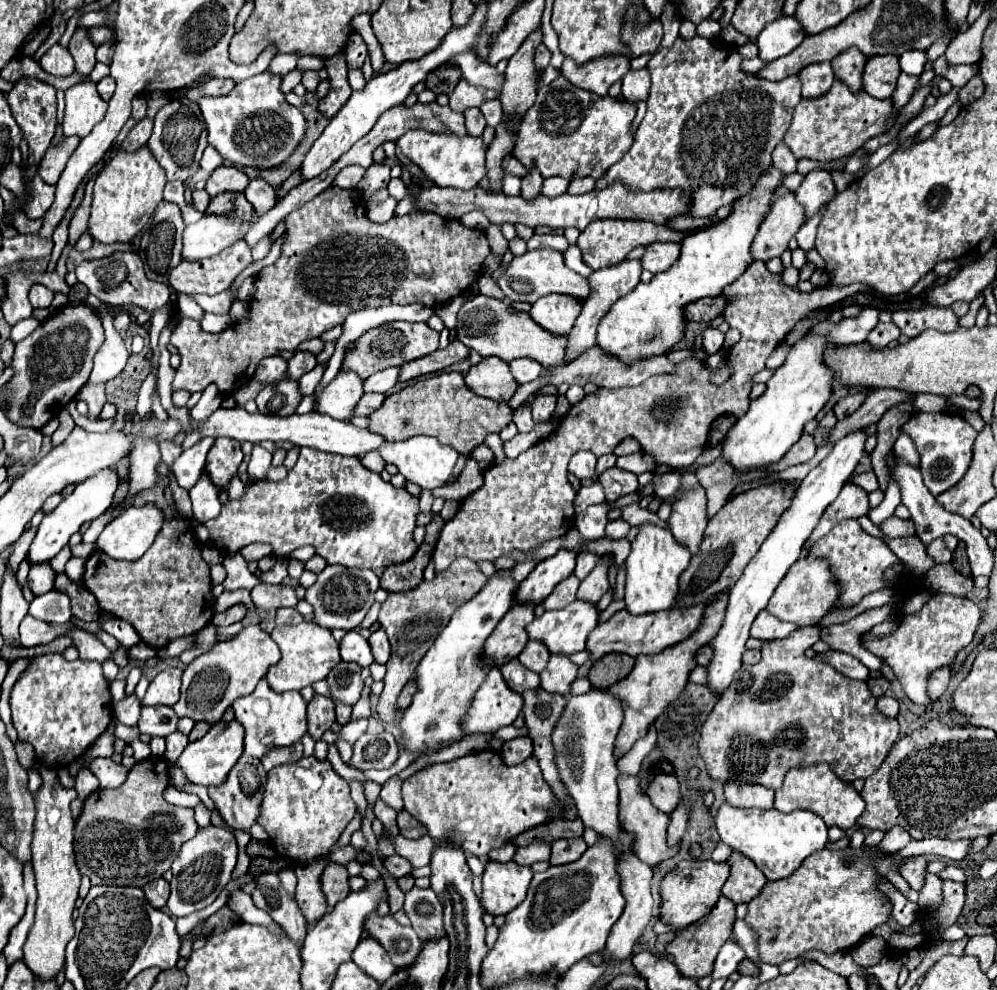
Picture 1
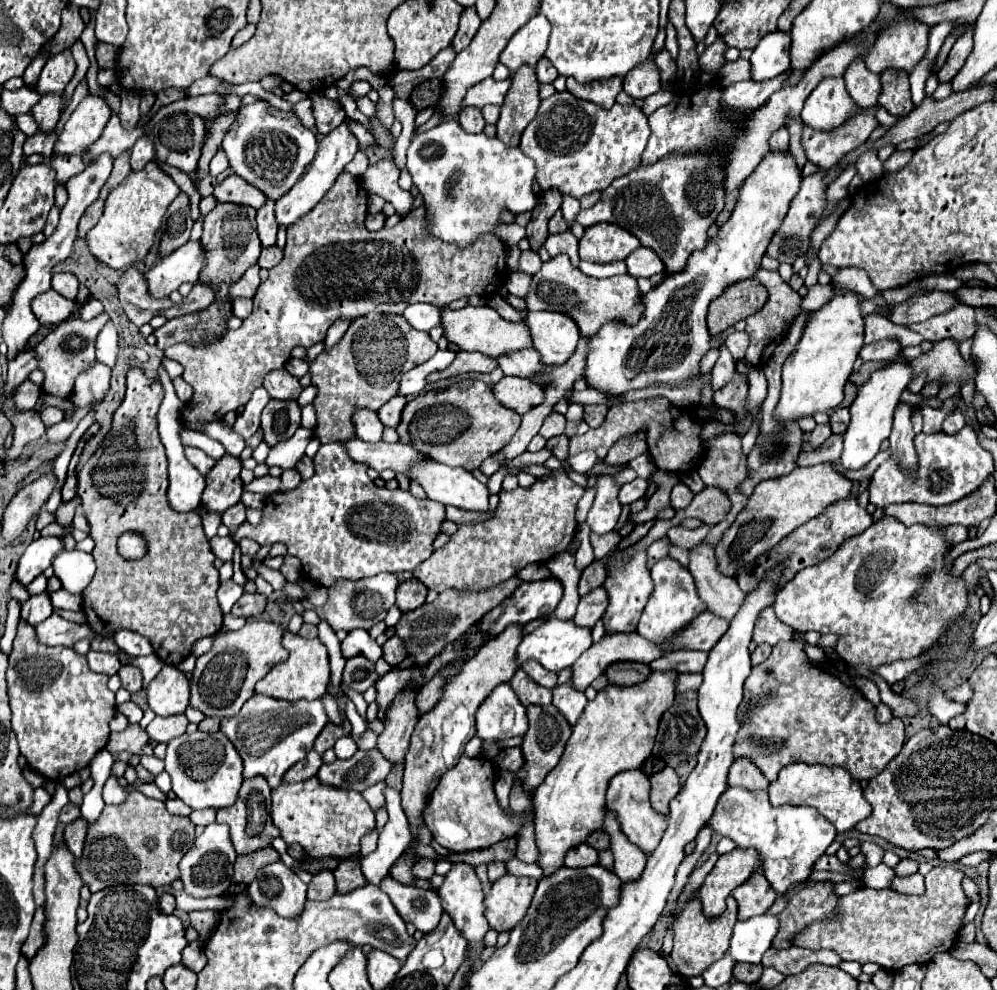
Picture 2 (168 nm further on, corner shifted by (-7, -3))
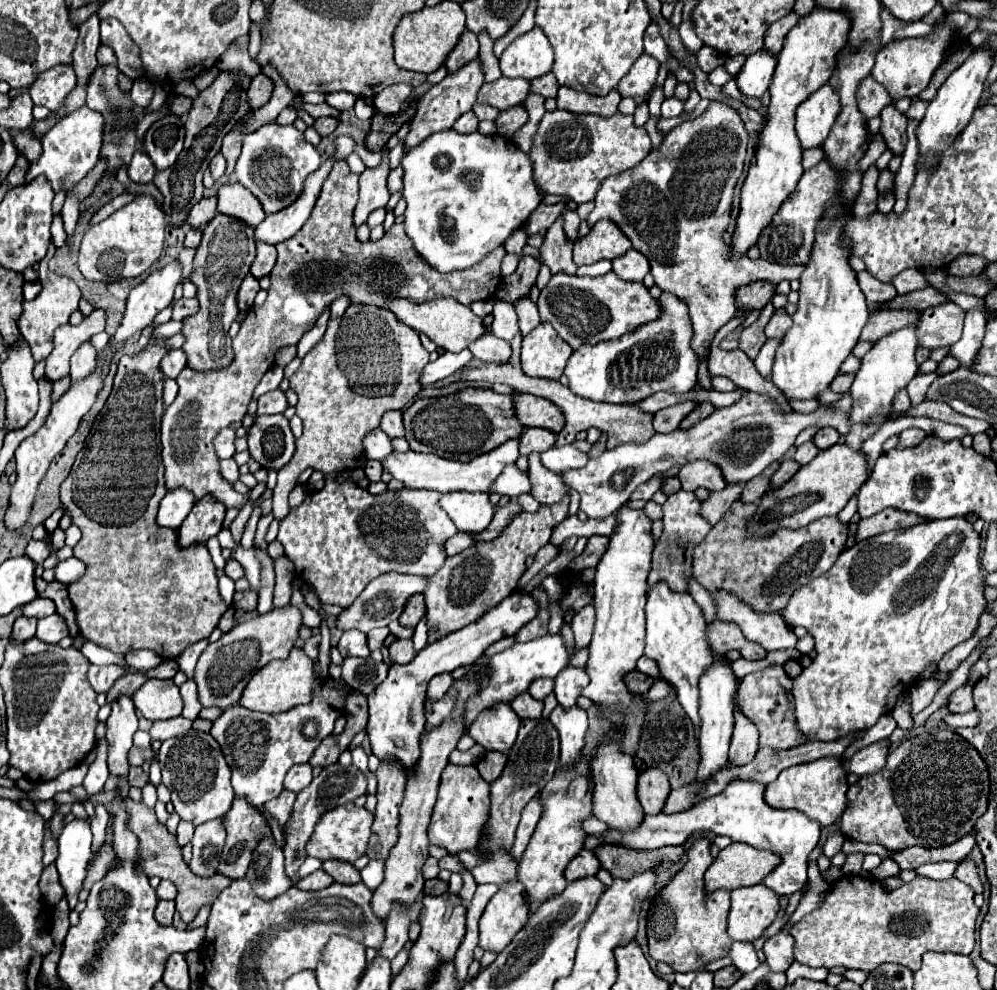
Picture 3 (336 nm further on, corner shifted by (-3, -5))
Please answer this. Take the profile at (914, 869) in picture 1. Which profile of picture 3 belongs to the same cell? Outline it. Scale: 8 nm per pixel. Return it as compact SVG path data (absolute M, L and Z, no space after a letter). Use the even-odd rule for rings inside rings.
M884 859L884 861L880 863L880 867L876 867L876 869L872 871L872 875L874 875L876 879L894 877L894 875L898 875L898 873L900 873L900 867L898 867L898 863L894 863L894 859Z

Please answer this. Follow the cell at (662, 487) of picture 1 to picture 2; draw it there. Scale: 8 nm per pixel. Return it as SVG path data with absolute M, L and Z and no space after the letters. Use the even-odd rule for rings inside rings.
M676 483L676 485L672 487L670 505L672 505L676 511L678 511L678 509L686 509L692 499L694 499L694 493L692 493L684 483Z

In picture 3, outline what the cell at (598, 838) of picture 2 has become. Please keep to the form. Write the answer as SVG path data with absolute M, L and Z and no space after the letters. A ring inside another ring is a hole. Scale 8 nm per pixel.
M596 847L596 857L612 877L630 879L632 873L654 867L658 861L678 861L684 855L684 847L660 847L656 851L636 851L626 847Z

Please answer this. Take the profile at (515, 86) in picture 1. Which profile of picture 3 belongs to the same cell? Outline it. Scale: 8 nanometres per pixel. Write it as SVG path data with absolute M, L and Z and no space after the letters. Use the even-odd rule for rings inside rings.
M520 103L520 107L512 107L508 111L500 111L500 115L496 119L498 135L504 135L506 139L510 139L522 125L526 125L526 121L528 121L528 113L526 113L522 103Z

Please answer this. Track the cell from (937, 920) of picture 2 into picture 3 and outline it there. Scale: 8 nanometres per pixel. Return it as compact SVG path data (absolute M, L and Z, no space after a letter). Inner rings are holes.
M862 875L842 877L836 881L824 901L824 905L808 915L804 915L792 929L794 937L794 959L810 967L848 967L874 971L880 963L900 963L912 971L920 969L922 955L926 951L950 951L970 955L974 949L974 923L978 917L978 907L974 905L974 891L958 881L956 877L936 881L928 877L914 877L900 889L882 889L880 881L868 881Z

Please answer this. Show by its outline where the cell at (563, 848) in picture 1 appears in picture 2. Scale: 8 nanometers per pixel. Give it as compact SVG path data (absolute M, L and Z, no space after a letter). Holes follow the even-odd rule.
M582 843L582 845L568 851L564 865L576 869L576 867L590 867L590 865L596 865L596 863L598 863L598 851L592 849L590 845Z

